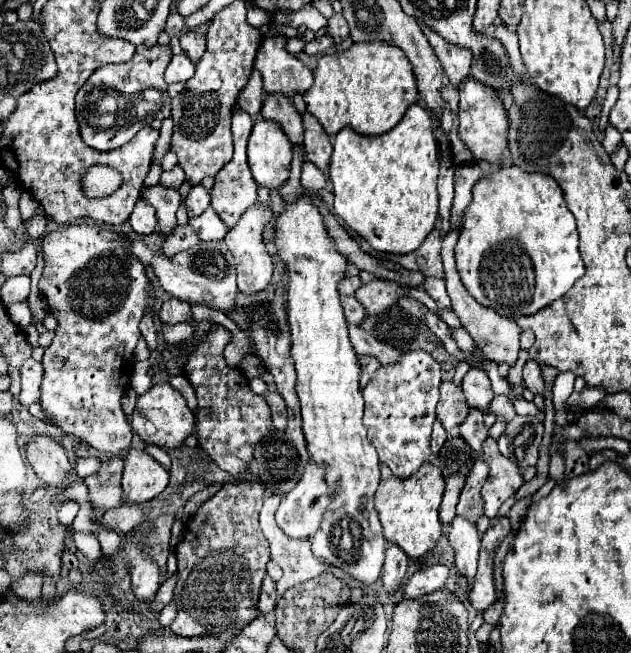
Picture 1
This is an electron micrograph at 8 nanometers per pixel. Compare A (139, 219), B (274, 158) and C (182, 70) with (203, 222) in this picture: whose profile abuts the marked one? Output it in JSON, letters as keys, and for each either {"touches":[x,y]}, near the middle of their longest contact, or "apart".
{"A":"apart","B":"apart","C":"apart"}

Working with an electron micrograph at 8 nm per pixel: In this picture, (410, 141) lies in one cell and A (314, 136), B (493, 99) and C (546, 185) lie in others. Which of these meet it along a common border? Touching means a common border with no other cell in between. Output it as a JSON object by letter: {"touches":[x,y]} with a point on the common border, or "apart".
{"A":{"touches":[331,155]},"B":"apart","C":"apart"}

